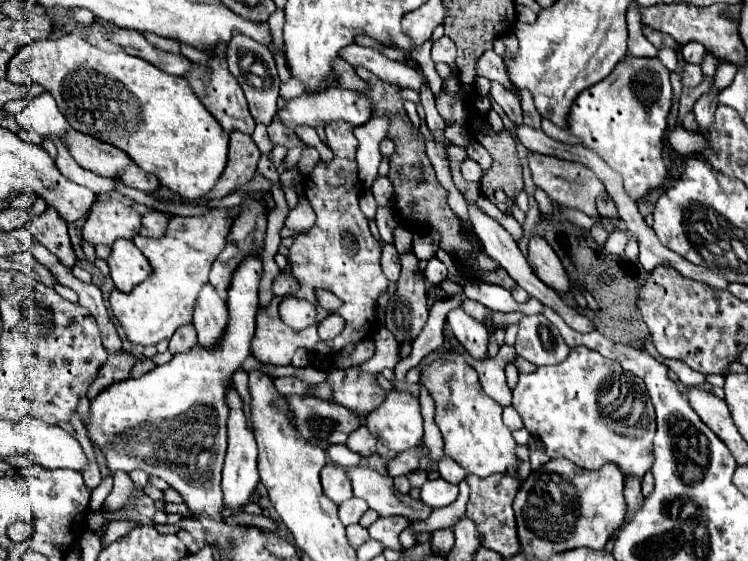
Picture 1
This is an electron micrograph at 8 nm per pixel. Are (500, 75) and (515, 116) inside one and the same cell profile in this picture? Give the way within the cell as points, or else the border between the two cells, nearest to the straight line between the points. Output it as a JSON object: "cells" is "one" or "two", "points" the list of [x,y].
{"cells":"two","points":[[491,81],[499,82],[501,85],[504,85],[504,88],[506,88],[506,90],[513,92],[515,95],[518,95]]}

